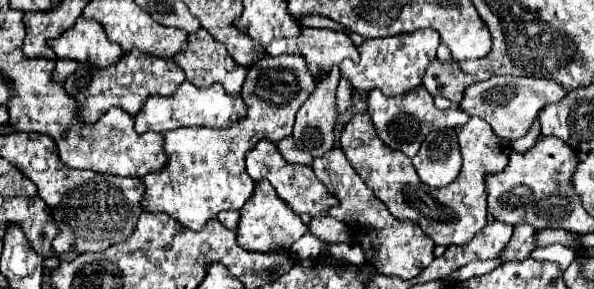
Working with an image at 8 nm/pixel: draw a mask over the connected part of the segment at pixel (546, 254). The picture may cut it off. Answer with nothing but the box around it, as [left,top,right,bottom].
[530,244,576,270]

